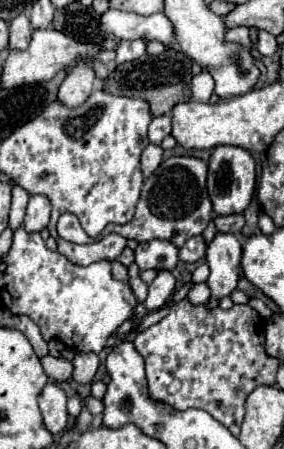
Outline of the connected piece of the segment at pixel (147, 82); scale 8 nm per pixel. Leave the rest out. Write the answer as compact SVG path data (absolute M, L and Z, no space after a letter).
M169 48L159 56L143 56L135 62L127 62L117 66L107 78L105 78L105 86L103 90L109 94L117 94L117 96L137 96L149 102L151 106L151 114L153 116L161 116L161 114L169 114L171 108L183 100L191 98L191 58L187 58L181 50Z

